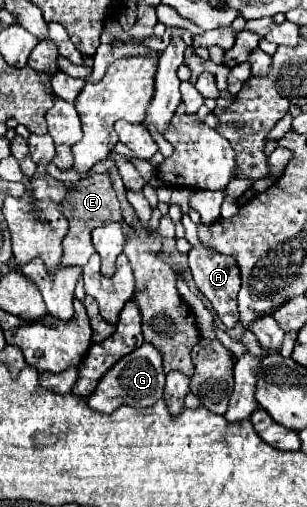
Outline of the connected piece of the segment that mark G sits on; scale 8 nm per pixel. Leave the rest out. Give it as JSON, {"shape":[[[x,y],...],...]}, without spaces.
{"shape":[[[141,344],[135,352],[123,356],[99,382],[97,392],[87,398],[87,404],[93,410],[103,414],[115,412],[119,406],[133,406],[133,408],[151,408],[157,400],[163,398],[165,386],[165,372],[161,354],[151,344]]]}

